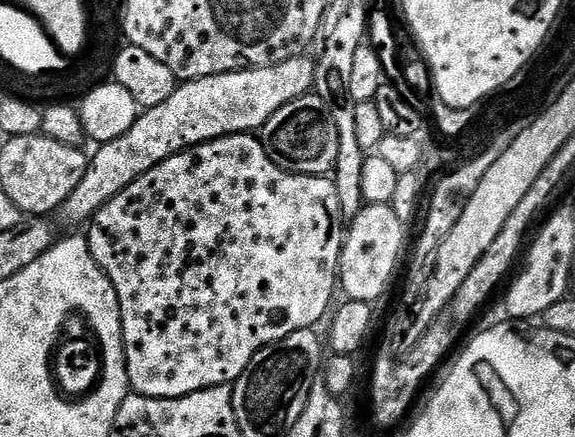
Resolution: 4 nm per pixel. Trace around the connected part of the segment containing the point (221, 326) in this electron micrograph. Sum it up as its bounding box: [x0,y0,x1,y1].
[85,133,341,399]

